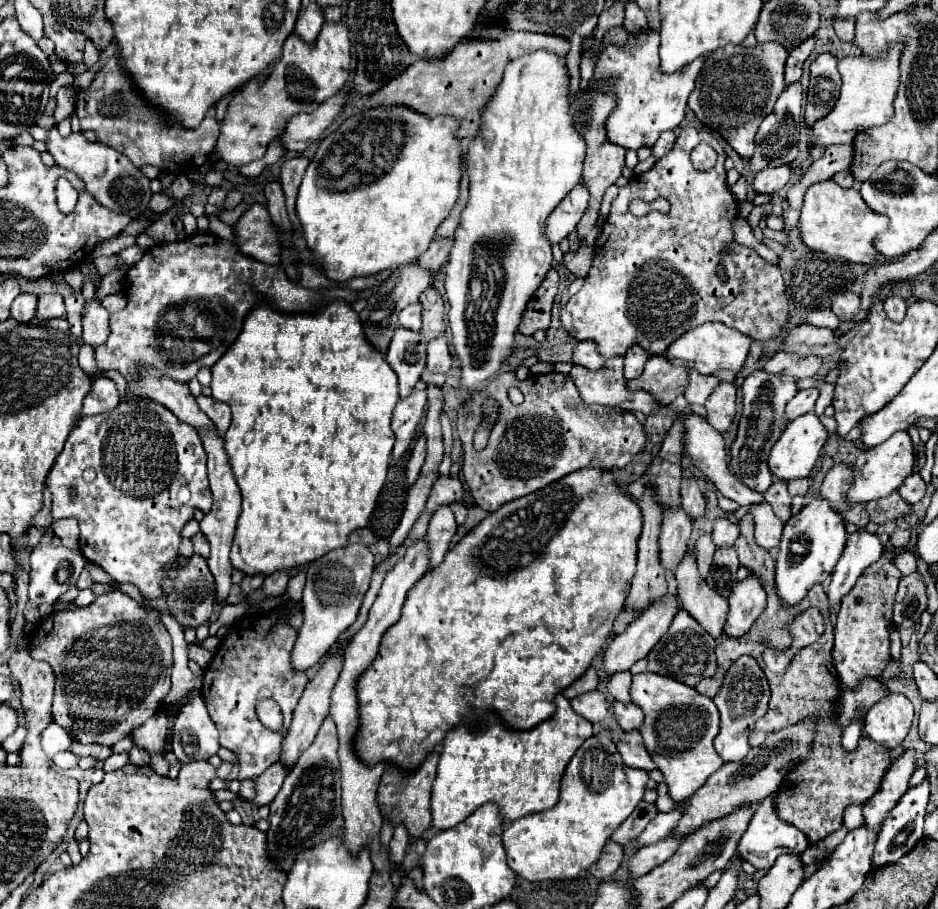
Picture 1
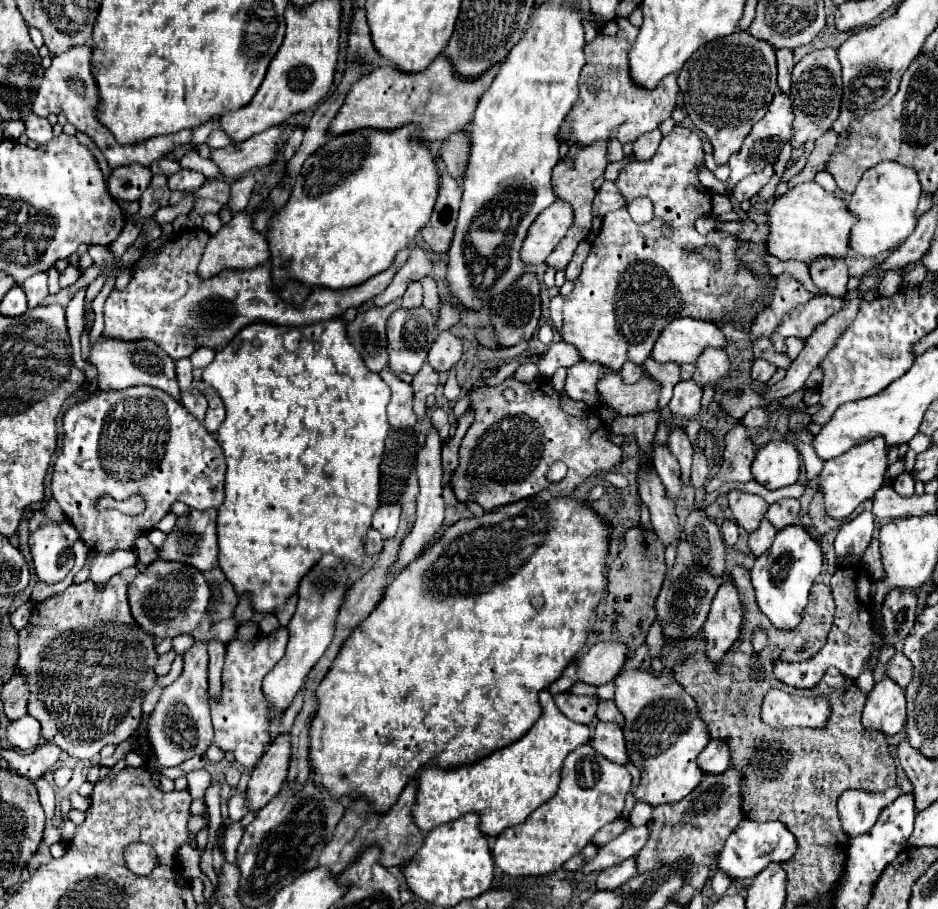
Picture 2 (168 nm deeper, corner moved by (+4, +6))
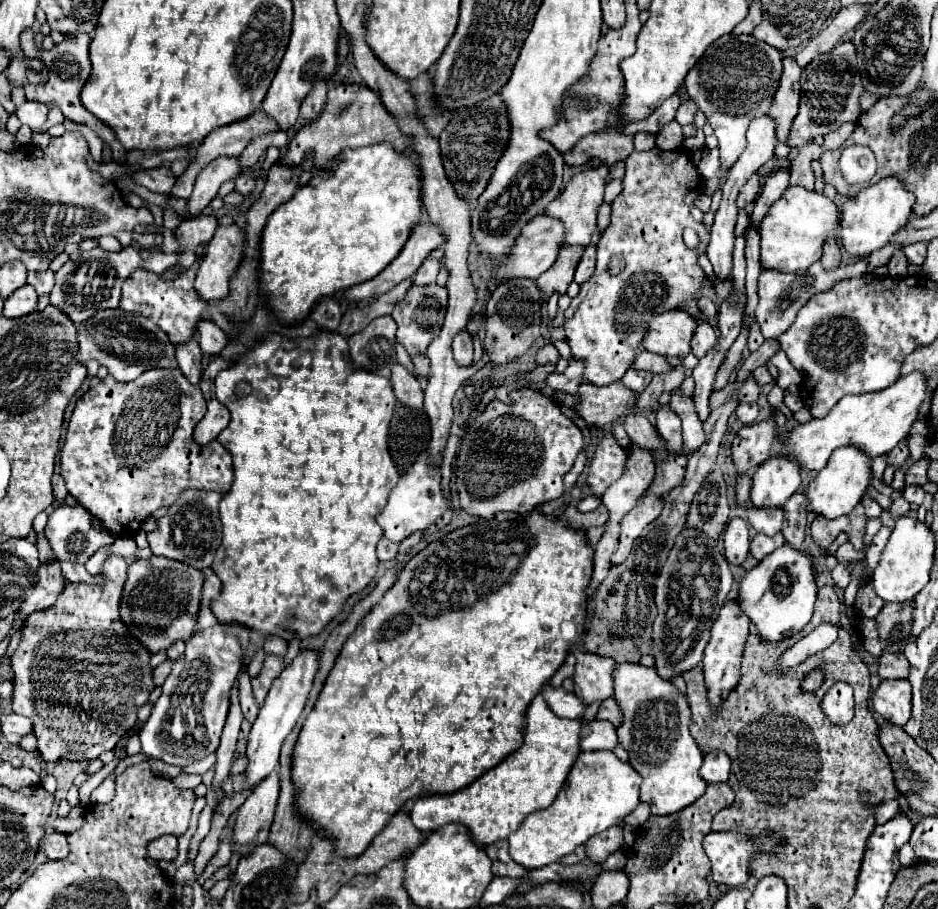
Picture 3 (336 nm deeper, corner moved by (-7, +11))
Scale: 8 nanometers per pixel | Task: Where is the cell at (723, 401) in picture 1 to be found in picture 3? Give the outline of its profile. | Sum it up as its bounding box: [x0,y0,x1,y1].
[693,321,717,359]

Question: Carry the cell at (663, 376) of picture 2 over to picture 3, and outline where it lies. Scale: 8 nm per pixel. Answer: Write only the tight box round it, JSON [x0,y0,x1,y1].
[633,351,673,373]

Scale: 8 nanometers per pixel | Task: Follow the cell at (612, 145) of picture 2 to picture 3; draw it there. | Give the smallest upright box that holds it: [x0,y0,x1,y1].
[565,133,633,165]

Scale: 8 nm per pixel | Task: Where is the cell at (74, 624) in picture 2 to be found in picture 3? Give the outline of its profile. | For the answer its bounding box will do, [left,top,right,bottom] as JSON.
[11,555,155,761]

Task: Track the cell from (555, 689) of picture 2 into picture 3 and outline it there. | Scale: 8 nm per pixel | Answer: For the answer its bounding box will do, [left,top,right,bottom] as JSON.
[549,653,575,687]

